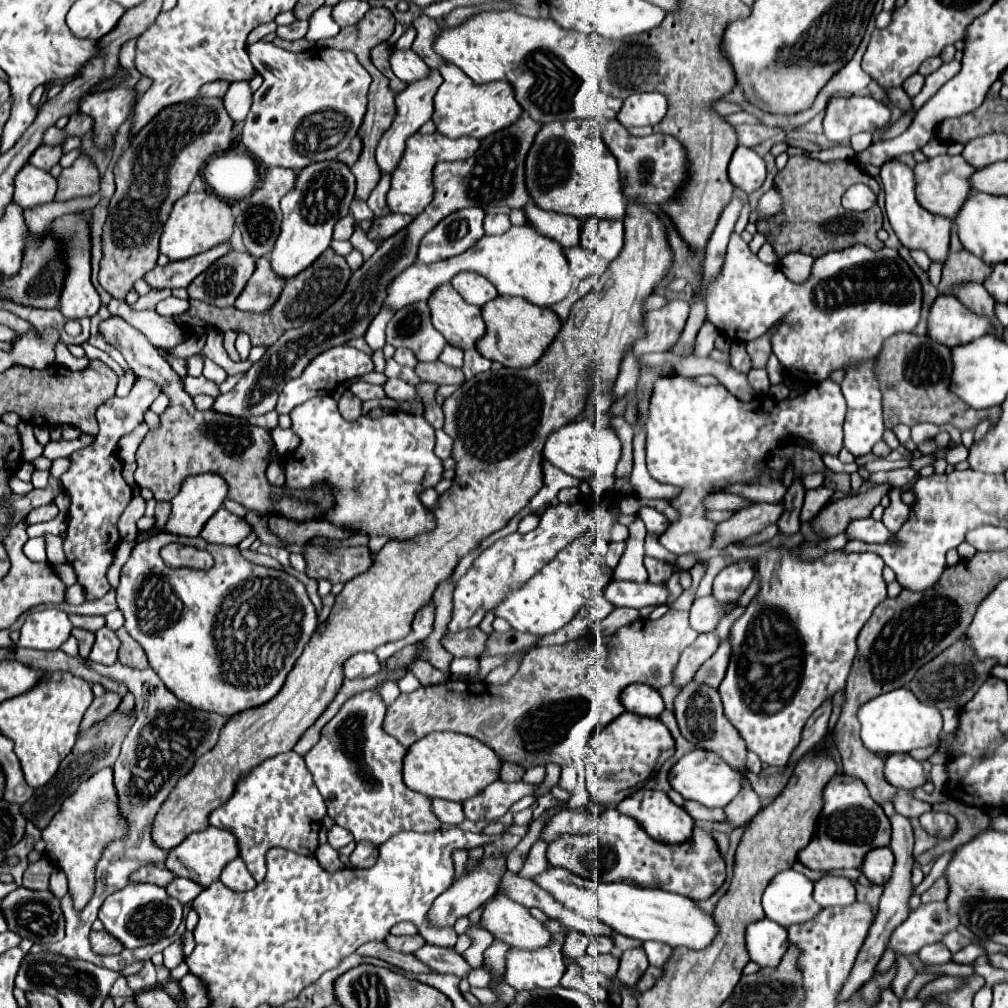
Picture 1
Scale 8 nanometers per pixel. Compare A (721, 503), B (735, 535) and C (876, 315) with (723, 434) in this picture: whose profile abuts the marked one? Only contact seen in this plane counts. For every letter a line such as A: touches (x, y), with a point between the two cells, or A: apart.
A: touches (708, 494)
B: touches (712, 536)
C: touches (818, 382)

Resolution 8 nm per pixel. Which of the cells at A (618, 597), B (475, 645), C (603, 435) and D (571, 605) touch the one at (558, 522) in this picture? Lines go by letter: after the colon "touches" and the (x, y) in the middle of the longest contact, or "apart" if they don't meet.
A: apart
B: touches (461, 630)
C: apart
D: touches (542, 568)

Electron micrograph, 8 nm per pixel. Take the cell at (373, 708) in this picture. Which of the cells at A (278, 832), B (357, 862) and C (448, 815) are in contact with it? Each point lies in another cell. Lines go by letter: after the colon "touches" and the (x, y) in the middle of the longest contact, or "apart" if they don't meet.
A: touches (315, 784)
B: touches (369, 842)
C: touches (435, 814)

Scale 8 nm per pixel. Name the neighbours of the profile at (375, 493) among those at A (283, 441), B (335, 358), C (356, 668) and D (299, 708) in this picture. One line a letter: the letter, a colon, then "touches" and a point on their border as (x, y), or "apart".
A: touches (298, 442)
B: touches (308, 400)
C: apart
D: touches (419, 534)

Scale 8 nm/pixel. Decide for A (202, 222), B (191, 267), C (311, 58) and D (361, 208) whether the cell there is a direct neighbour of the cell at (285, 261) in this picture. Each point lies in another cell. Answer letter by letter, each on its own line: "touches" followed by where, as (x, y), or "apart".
A: apart
B: apart
C: touches (316, 162)
D: touches (349, 205)

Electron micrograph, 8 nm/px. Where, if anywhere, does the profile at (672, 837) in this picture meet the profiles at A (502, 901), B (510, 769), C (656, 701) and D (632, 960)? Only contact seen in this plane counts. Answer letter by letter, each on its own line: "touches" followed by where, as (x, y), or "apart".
A: apart
B: apart
C: apart
D: apart

